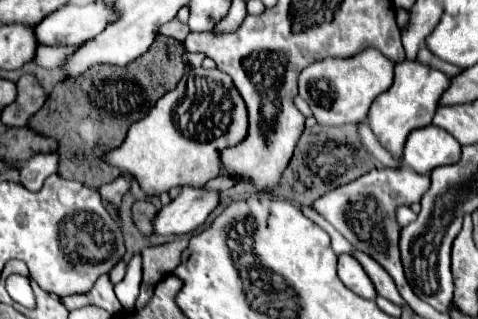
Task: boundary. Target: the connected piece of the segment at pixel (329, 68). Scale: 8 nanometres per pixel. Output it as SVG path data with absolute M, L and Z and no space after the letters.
M364 50L354 58L326 58L310 64L298 78L300 96L308 102L312 116L324 126L342 126L362 122L368 116L368 108L374 98L386 92L394 78L394 64L378 50Z

